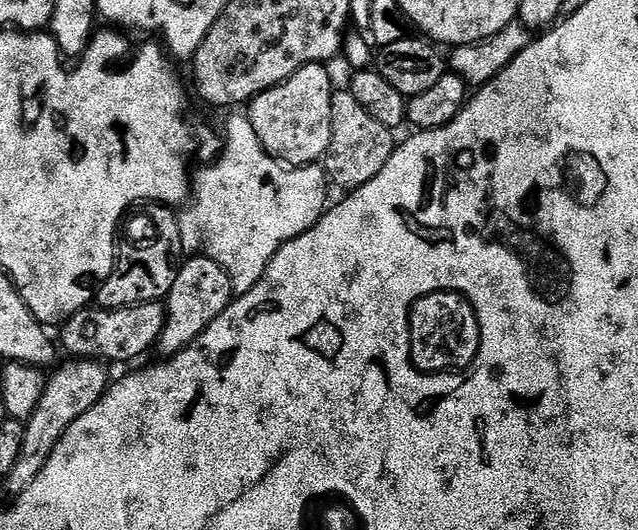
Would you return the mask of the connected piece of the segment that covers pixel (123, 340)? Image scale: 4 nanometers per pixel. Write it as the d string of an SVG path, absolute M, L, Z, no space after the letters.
M149 301L147 305L134 305L130 309L87 307L61 326L62 345L74 359L97 359L103 363L130 361L157 346L158 336L164 331L165 322L166 310L157 301Z

